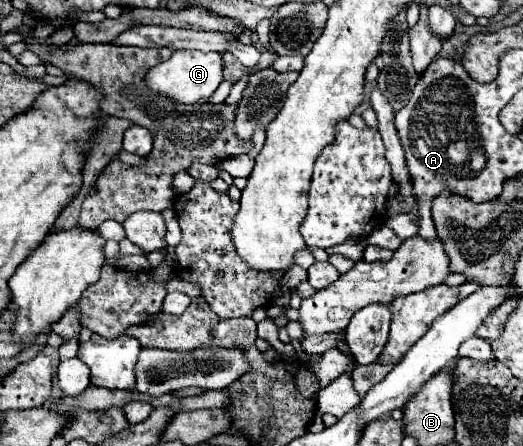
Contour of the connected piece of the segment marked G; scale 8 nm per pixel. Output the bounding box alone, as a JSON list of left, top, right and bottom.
[145,51,223,103]

